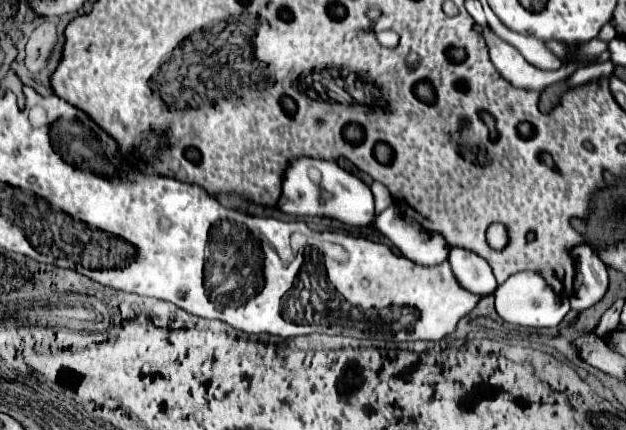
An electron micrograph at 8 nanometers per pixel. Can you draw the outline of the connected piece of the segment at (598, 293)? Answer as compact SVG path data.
M589 247L575 249L575 291L571 295L571 309L581 313L593 305L597 305L607 289L609 289L609 273L607 267L599 261L599 257Z

